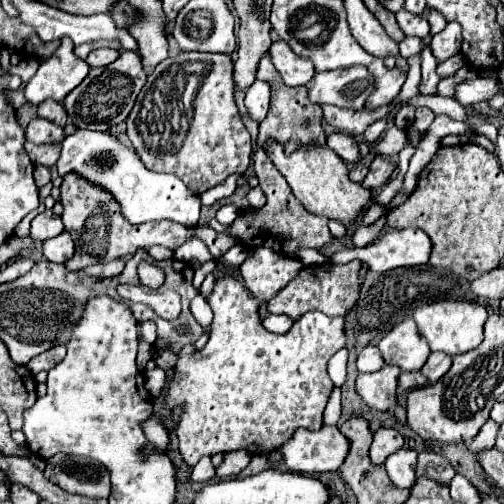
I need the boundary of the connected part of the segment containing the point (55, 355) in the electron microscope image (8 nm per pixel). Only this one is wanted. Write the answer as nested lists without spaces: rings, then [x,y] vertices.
[[[55,346],[55,348],[51,348],[51,350],[47,350],[47,352],[31,358],[29,360],[29,370],[33,374],[37,374],[41,370],[51,370],[55,364],[59,364],[65,358],[65,352],[67,352],[65,346]]]

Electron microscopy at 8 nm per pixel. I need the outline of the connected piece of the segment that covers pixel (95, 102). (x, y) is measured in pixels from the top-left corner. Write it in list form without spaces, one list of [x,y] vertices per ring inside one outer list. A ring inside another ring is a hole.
[[[125,50],[109,66],[91,68],[87,78],[65,98],[65,110],[69,114],[69,122],[73,122],[77,128],[99,130],[99,132],[113,128],[115,124],[123,122],[129,116],[137,94],[145,86],[145,80],[147,80],[147,74],[143,70],[139,54],[129,50]]]

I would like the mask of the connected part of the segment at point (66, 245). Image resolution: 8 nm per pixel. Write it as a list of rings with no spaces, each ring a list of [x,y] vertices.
[[[65,230],[61,232],[61,236],[55,236],[51,240],[43,242],[43,254],[49,262],[67,262],[73,256],[73,240],[71,234]]]

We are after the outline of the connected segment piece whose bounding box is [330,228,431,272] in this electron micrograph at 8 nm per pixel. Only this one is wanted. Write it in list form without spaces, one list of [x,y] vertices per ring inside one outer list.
[[[409,228],[409,230],[389,230],[385,232],[379,240],[371,242],[369,246],[363,248],[344,248],[330,256],[333,264],[346,264],[353,259],[361,260],[365,264],[369,264],[371,270],[375,272],[387,272],[399,266],[421,266],[427,264],[431,256],[431,240],[423,230],[417,228]]]

